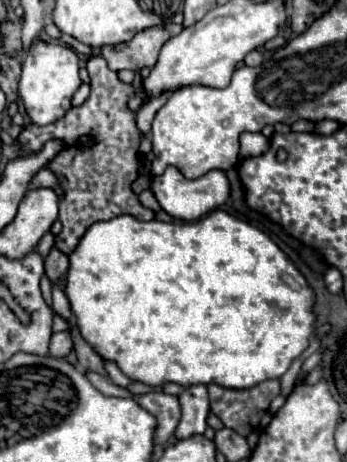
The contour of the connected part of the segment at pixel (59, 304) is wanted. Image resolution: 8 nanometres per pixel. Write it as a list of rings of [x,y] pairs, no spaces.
[[[51,285],[51,291],[53,291],[53,309],[61,315],[61,317],[71,317],[71,307],[69,307],[69,299],[65,295],[65,291],[59,287],[59,285]]]

